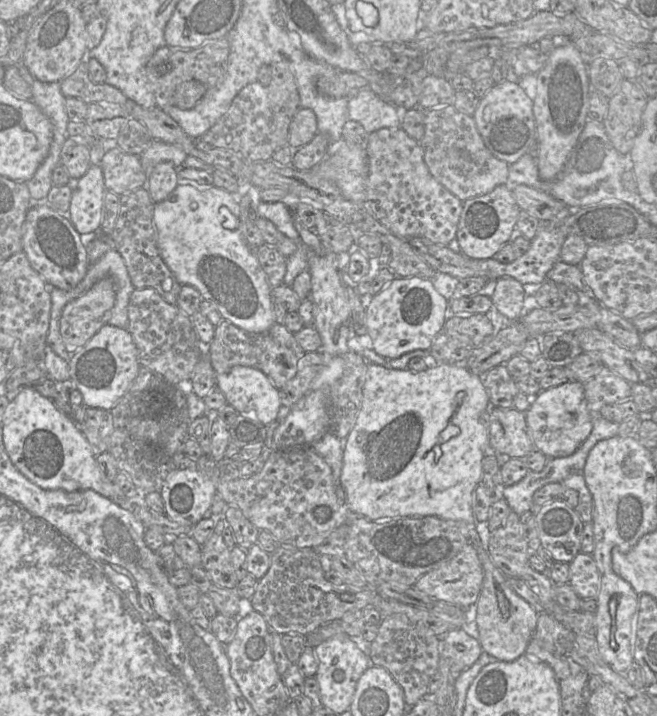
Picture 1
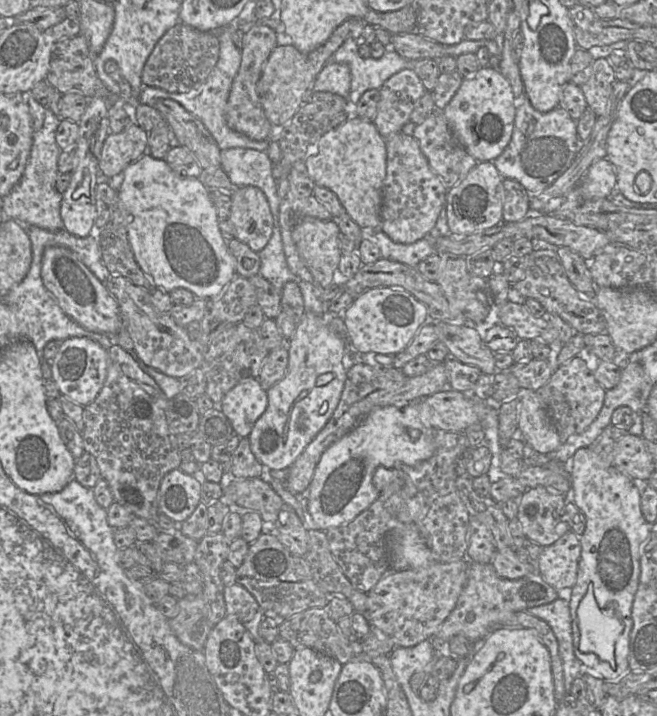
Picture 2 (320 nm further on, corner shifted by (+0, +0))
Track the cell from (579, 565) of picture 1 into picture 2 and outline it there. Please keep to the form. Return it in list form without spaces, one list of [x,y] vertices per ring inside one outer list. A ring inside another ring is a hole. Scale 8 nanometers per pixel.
[[[570,530],[553,544],[543,547],[536,563],[536,570],[543,580],[567,602],[577,580],[580,555],[580,536]]]

